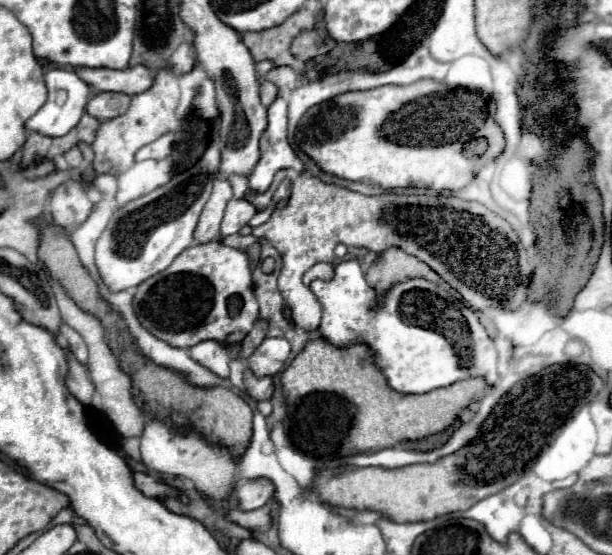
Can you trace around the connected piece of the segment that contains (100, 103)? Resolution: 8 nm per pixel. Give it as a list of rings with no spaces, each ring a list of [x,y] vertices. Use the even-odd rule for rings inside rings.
[[[103,92],[89,100],[87,114],[97,120],[109,120],[115,116],[121,116],[129,108],[129,96],[127,94],[115,94],[115,92]]]

